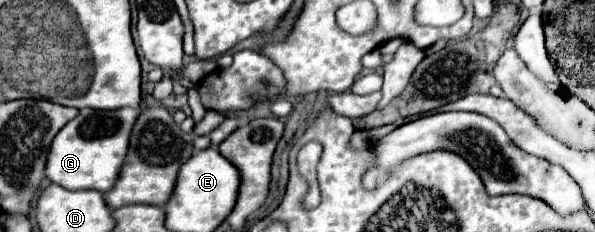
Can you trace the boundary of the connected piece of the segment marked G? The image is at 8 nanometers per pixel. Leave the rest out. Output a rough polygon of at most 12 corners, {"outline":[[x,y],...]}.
{"outline":[[80,109],[50,145],[46,179],[114,185],[138,113]]}

